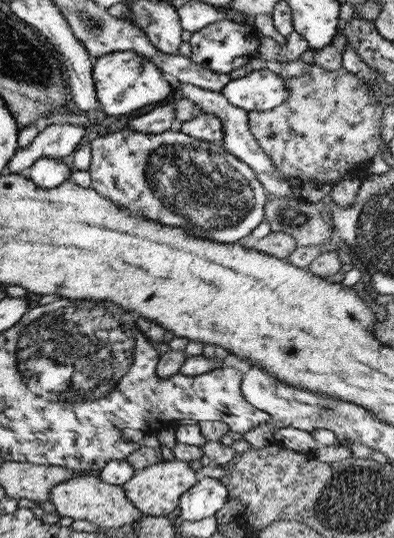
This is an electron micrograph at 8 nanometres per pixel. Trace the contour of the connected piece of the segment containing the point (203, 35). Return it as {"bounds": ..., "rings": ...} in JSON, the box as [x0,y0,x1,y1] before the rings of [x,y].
{"bounds":[187,19,260,73],"rings":[[[230,19],[220,20],[192,33],[187,42],[190,45],[190,55],[187,58],[216,73],[229,73],[246,65],[250,58],[257,55],[258,35],[260,33],[250,22],[241,24]]]}

